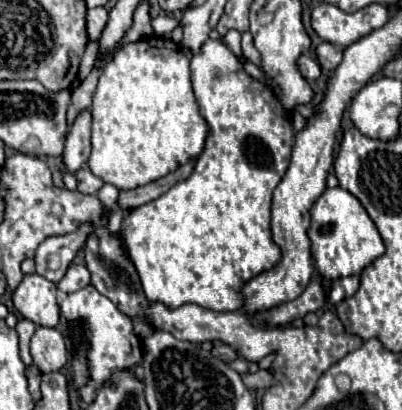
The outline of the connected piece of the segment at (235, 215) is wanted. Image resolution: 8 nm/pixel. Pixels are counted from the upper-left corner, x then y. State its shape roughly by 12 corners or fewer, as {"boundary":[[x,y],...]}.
{"boundary":[[221,40],[187,180],[121,234],[145,296],[237,312],[295,132]]}

